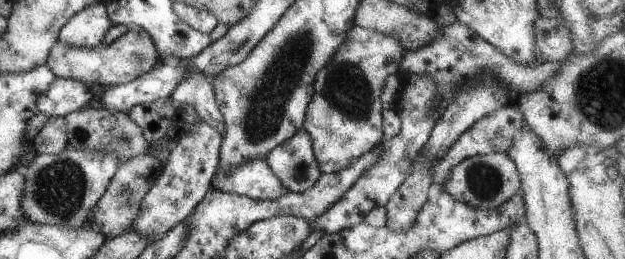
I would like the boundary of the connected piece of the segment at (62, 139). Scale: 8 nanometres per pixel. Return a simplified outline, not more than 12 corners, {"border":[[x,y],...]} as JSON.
{"border":[[48,118],[31,144],[36,153],[69,148],[64,118]]}

